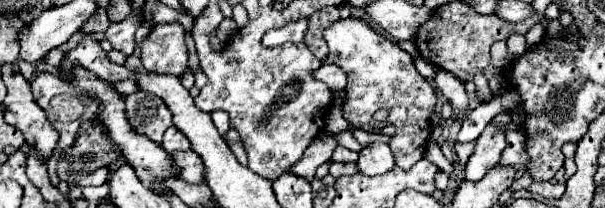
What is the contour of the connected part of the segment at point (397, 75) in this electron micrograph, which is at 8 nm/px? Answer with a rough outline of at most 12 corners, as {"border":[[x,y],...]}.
{"border":[[361,18],[323,30],[347,74],[343,118],[361,128],[377,110],[397,128],[395,164],[425,156],[433,86],[413,58]]}

